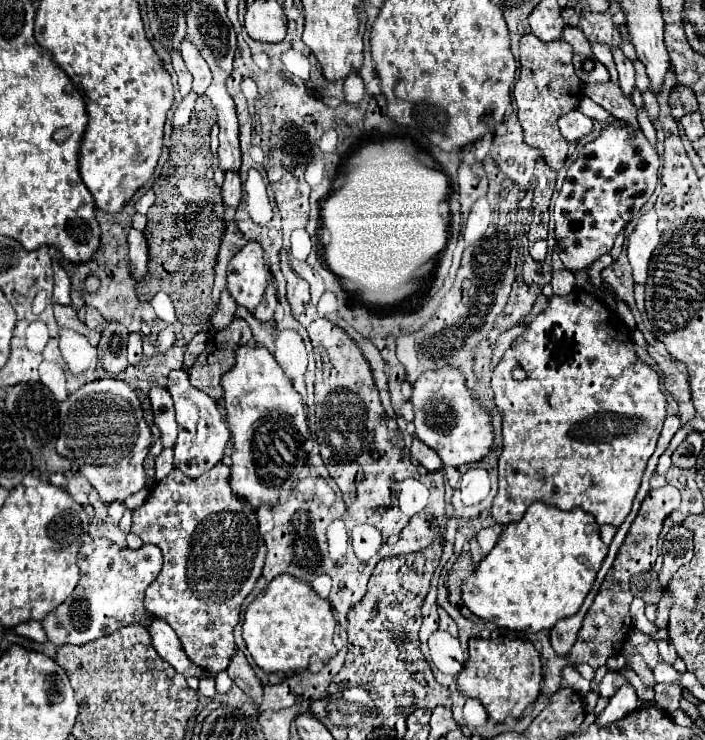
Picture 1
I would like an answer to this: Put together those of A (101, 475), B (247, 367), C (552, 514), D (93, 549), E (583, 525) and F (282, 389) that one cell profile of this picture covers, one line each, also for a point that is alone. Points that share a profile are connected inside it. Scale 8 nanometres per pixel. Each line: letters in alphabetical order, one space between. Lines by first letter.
A
B F
C E
D

